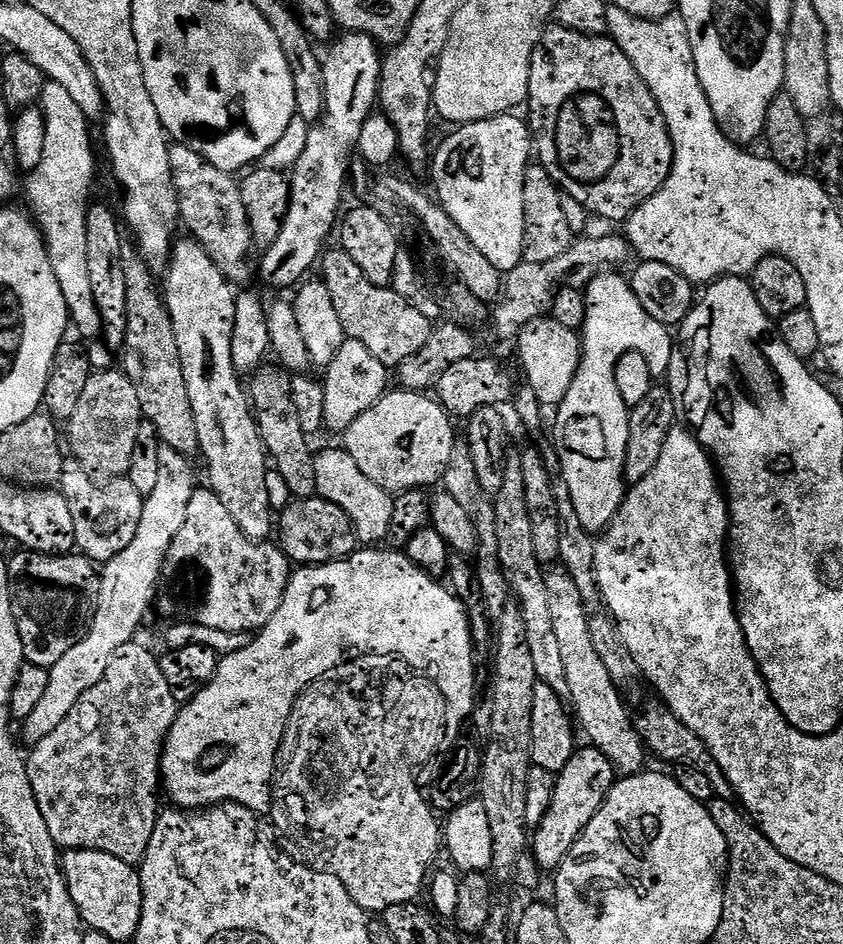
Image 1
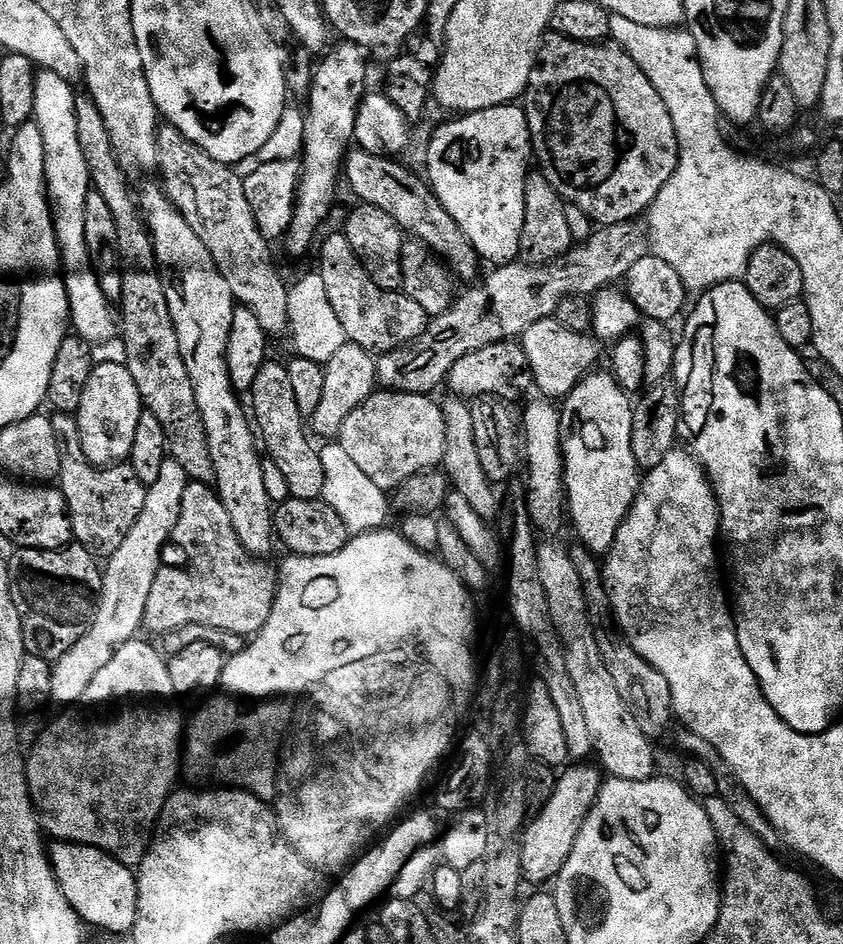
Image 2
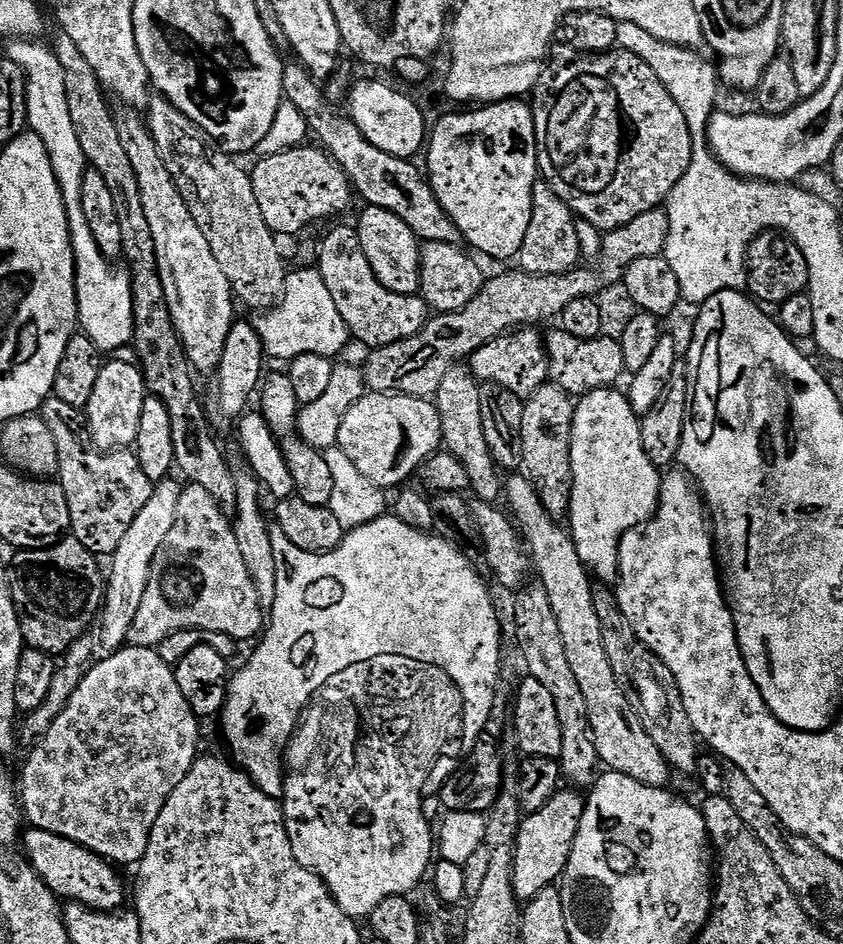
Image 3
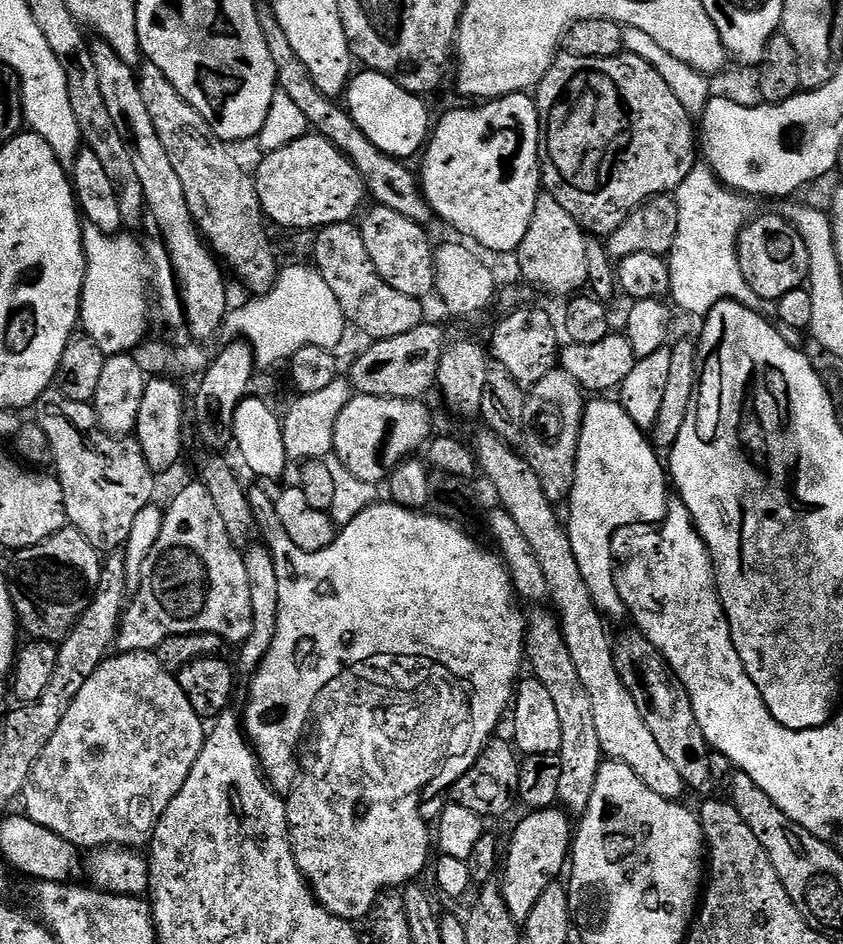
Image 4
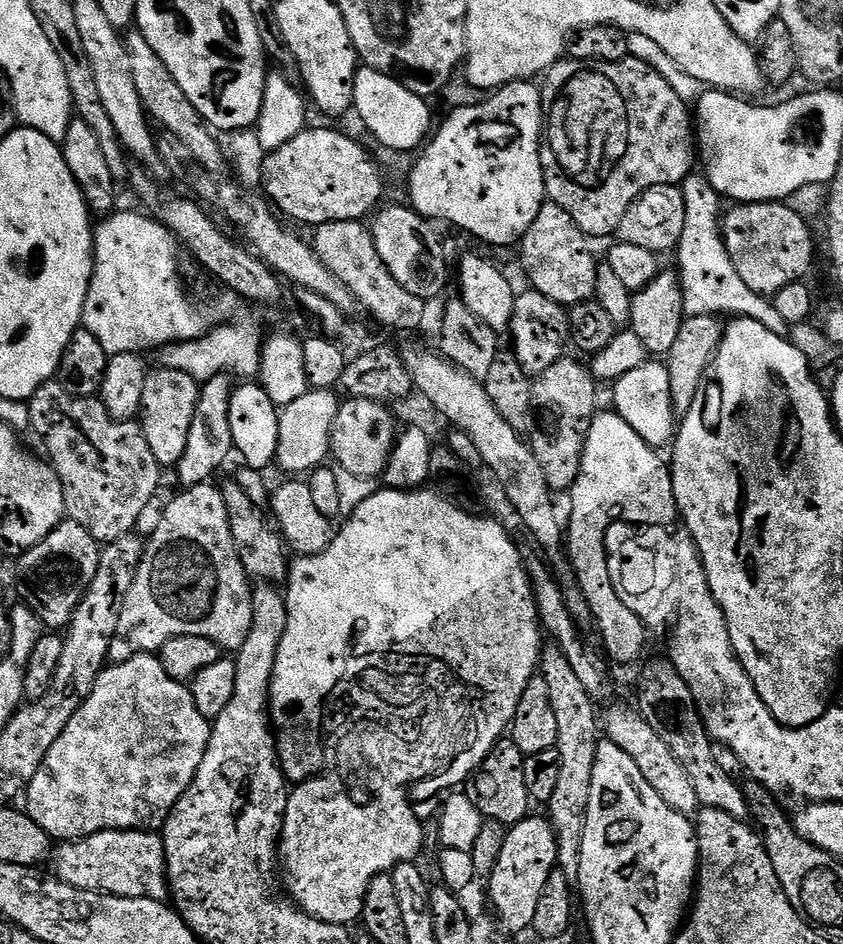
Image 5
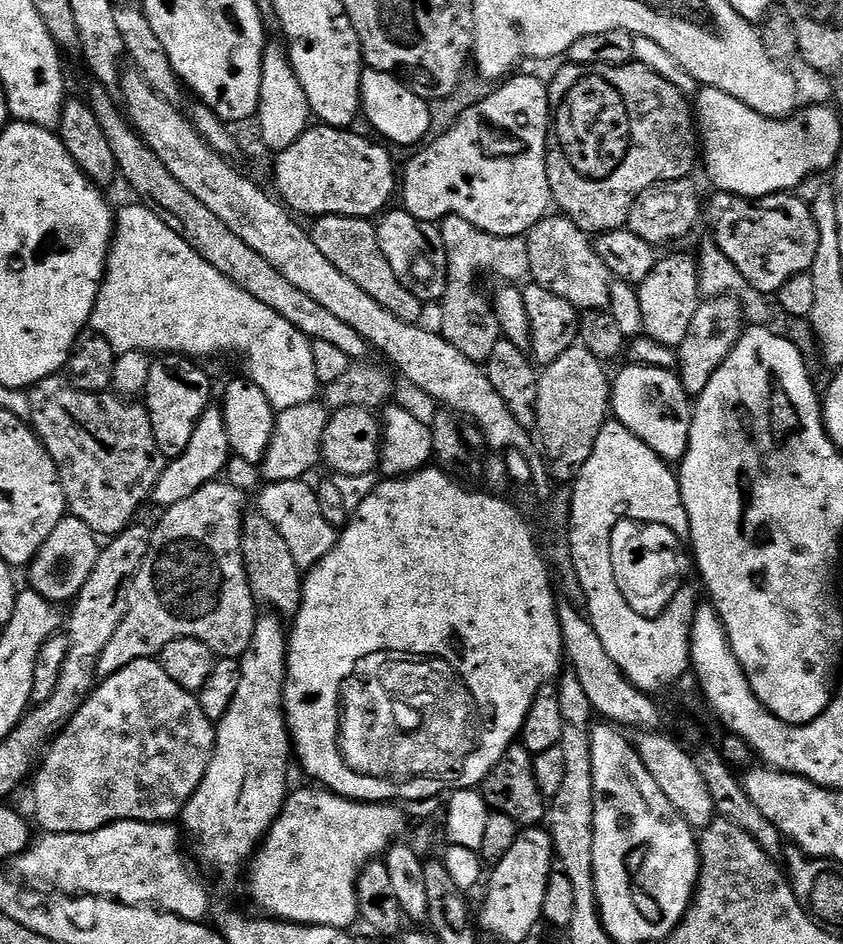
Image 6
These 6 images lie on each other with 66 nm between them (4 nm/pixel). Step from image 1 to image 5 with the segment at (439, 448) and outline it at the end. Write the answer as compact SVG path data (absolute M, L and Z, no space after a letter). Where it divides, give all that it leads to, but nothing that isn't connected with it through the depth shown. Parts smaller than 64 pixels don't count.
M345 399L338 410L338 418L334 418L332 431L331 459L342 470L350 470L350 474L358 474L362 478L383 477L384 468L391 458L392 448L398 437L396 420L392 417L393 409L386 404L373 400Z

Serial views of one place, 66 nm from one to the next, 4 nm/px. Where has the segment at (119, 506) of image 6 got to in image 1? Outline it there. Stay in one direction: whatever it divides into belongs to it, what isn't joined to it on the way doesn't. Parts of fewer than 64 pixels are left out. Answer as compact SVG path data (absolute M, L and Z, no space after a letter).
M74 458L65 459L62 466L62 478L58 490L70 506L70 515L74 518L74 538L76 548L89 560L103 566L113 560L138 534L138 522L142 522L144 497L138 494L134 482L127 478L97 482Z

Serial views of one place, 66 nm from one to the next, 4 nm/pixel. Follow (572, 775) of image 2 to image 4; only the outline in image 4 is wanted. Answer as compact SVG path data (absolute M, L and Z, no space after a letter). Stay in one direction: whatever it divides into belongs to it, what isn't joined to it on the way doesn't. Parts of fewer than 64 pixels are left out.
M563 807L544 808L541 812L529 811L527 815L513 830L512 841L508 844L508 857L502 860L504 880L500 884L500 892L506 898L506 906L517 922L530 918L530 910L534 910L542 890L561 879L560 871L563 868L565 871L569 863L574 839L573 821Z

